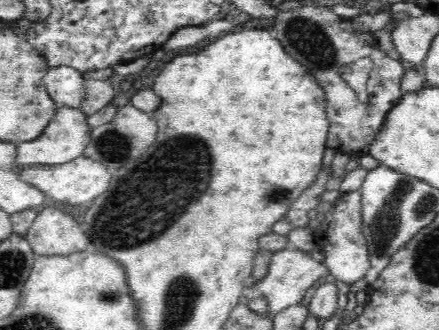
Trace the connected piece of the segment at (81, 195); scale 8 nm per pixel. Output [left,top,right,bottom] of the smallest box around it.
[17,155,111,203]

